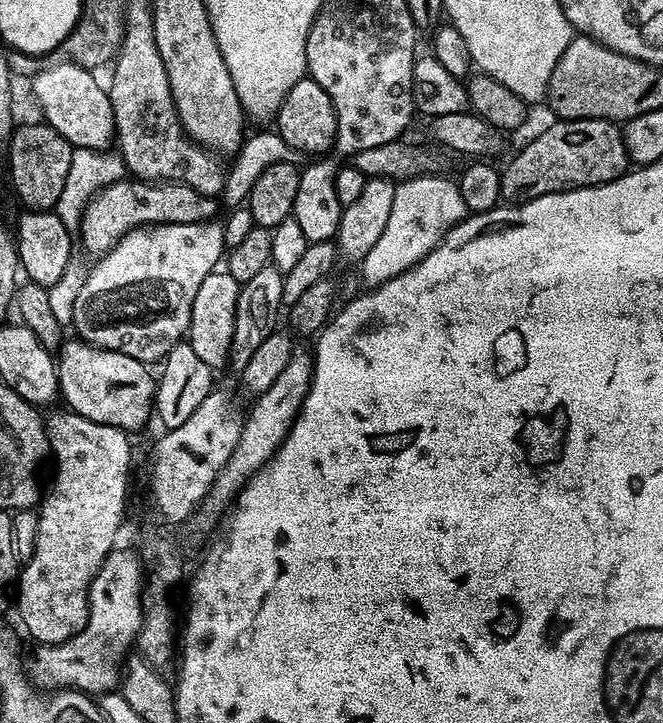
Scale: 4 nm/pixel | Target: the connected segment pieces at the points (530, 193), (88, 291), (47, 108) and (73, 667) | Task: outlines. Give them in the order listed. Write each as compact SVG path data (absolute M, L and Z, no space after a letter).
M557 119L556 124L552 124L549 128L544 128L512 161L509 162L505 168L502 168L500 172L500 194L501 197L508 204L525 204L528 200L533 200L534 198L542 198L542 194L554 194L555 192L565 192L571 188L589 188L595 184L605 184L611 180L616 180L620 176L624 175L625 172L629 171L630 161L628 158L628 151L624 145L624 133L622 131L621 125L619 123L613 122L611 120L561 120Z
M215 219L203 220L197 224L153 224L143 228L134 228L126 233L118 243L105 252L103 256L95 261L96 264L88 272L88 277L84 280L84 285L76 292L76 297L72 300L72 324L76 327L75 335L84 340L87 344L93 344L96 348L105 348L111 352L121 352L130 358L140 360L149 366L155 365L154 362L163 361L164 357L172 347L181 343L188 335L190 326L190 314L194 310L194 296L198 294L198 286L202 286L202 278L206 278L211 272L217 271L219 262L225 255L224 247L224 226L223 223Z
M67 62L44 68L32 80L32 96L46 123L75 148L107 149L116 134L114 110L108 89L95 80L93 73Z
M117 547L102 562L98 574L92 579L88 591L88 621L74 638L61 644L41 644L33 647L32 661L26 664L26 671L35 687L40 690L72 690L79 680L100 680L101 693L113 691L122 680L120 656L128 647L137 643L140 627L144 625L144 607L140 605L140 594L144 591L144 566L139 555Z

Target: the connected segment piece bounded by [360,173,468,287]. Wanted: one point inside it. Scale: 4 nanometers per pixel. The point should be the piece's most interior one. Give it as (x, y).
(425, 207)

